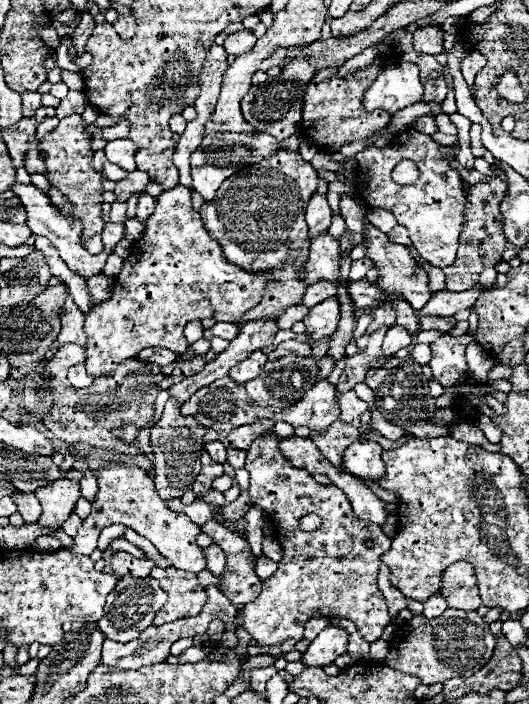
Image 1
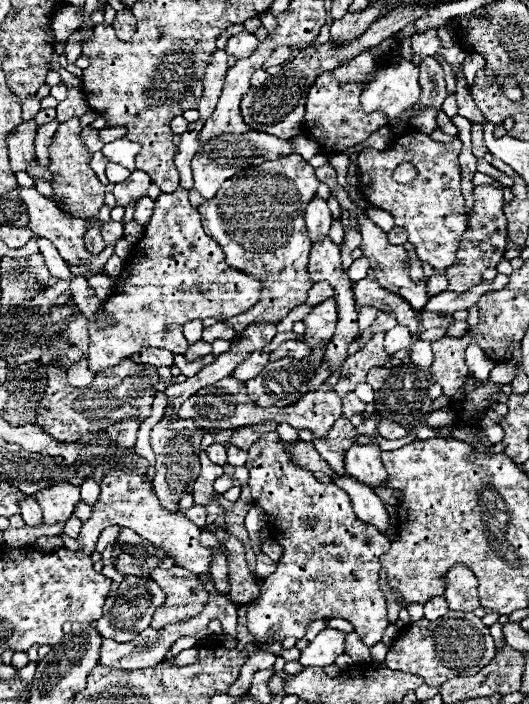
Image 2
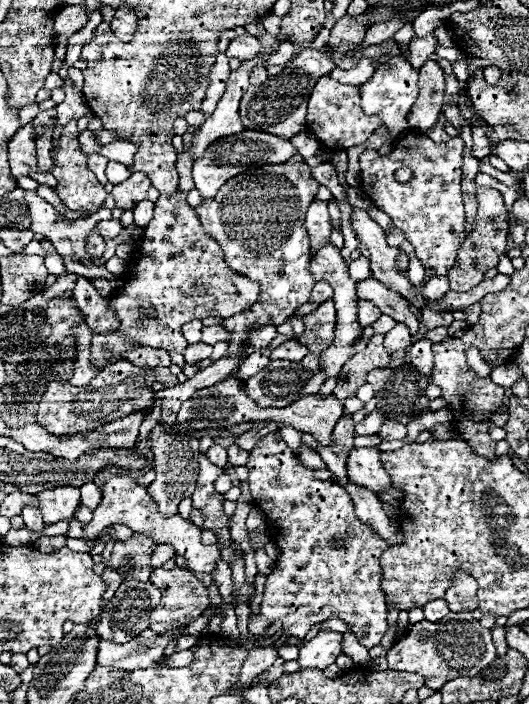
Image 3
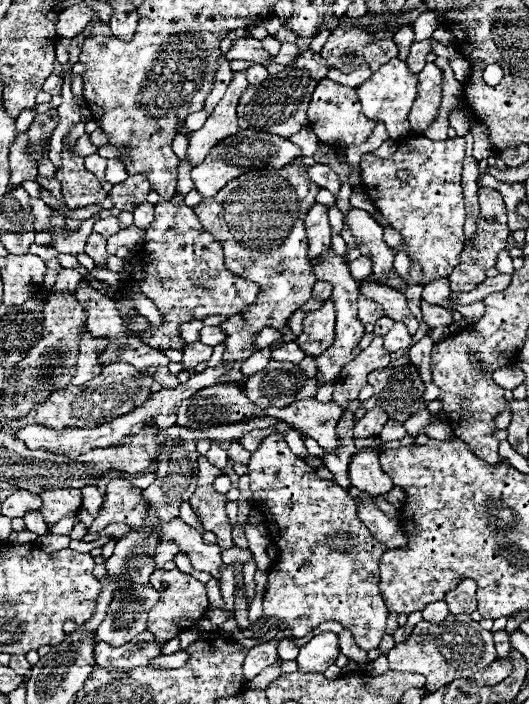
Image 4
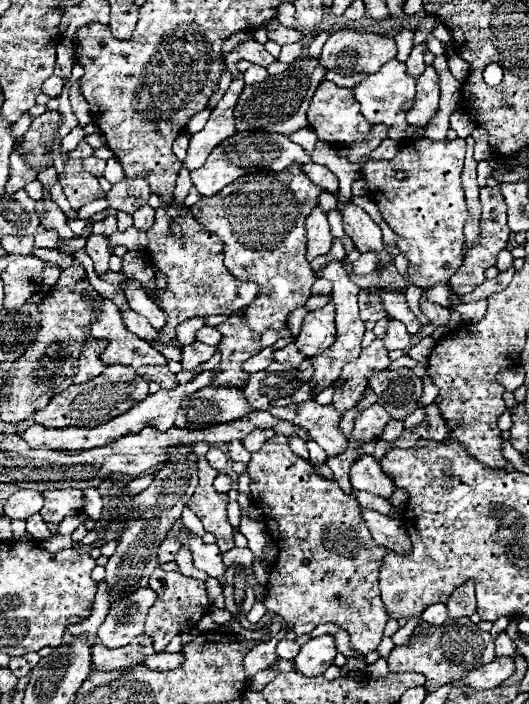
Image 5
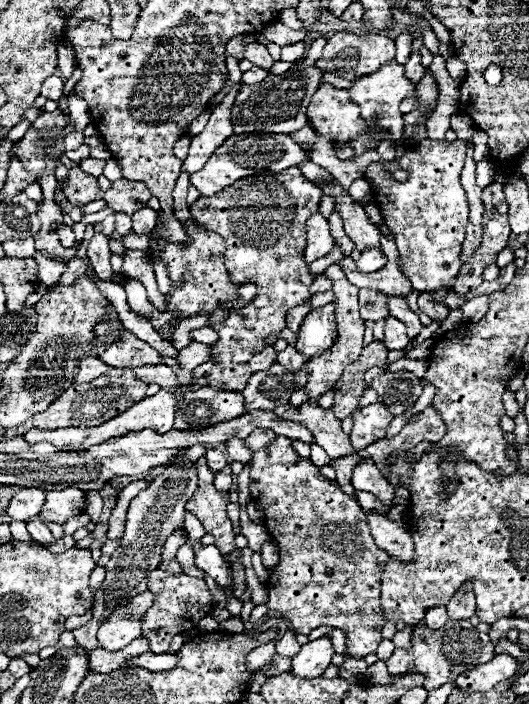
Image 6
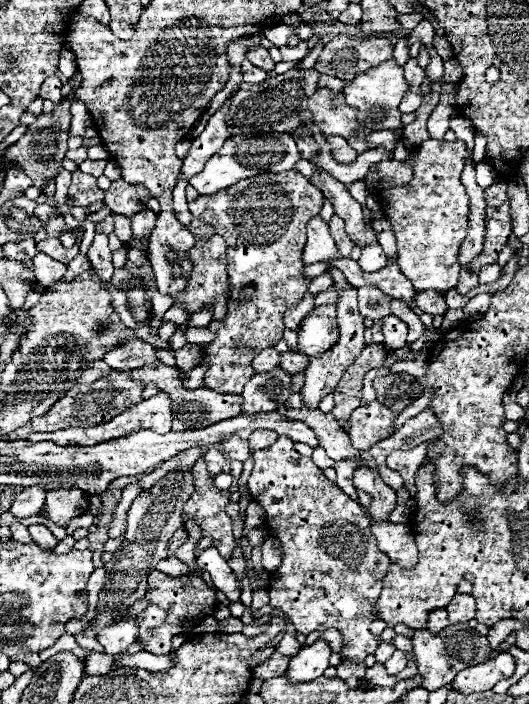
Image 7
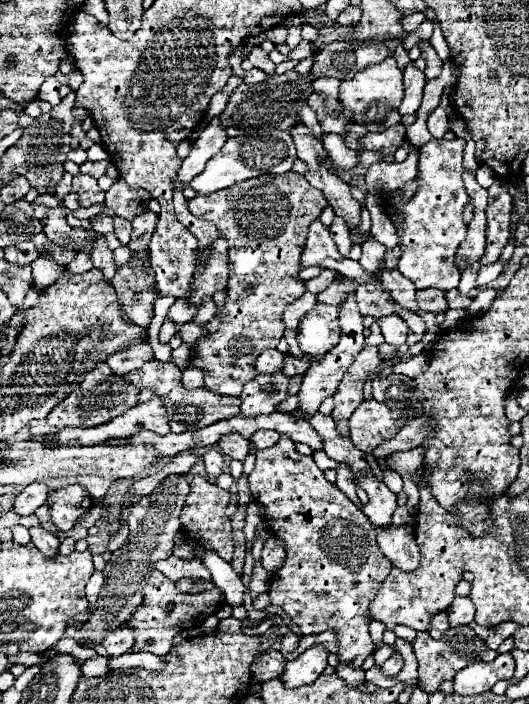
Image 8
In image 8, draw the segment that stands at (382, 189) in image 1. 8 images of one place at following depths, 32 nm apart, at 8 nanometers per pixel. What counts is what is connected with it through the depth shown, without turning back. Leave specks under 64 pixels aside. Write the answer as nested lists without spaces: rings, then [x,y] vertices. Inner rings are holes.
[[[430,140],[418,150],[418,176],[414,182],[418,184],[418,190],[410,200],[402,198],[402,190],[392,190],[386,192],[386,204],[390,210],[390,220],[396,226],[398,240],[400,240],[400,260],[398,260],[398,270],[414,282],[416,290],[426,290],[426,288],[440,288],[448,291],[457,288],[460,280],[460,271],[454,264],[456,250],[460,242],[466,238],[466,224],[464,224],[464,208],[468,204],[468,194],[464,190],[462,182],[462,172],[464,172],[464,140]],[[402,218],[400,224],[396,220]]]

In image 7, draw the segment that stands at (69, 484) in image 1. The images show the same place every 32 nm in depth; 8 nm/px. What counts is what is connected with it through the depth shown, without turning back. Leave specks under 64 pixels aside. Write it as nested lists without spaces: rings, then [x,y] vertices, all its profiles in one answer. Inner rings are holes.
[[[64,488],[64,492],[46,492],[46,518],[58,526],[68,526],[74,516],[88,508],[88,494],[80,488]]]

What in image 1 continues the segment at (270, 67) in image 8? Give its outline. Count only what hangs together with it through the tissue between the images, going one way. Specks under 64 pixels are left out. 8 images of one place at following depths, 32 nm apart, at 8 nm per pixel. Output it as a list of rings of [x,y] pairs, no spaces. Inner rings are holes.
[[[240,30],[240,32],[234,32],[230,34],[226,40],[224,40],[224,50],[228,54],[244,54],[248,52],[248,48],[252,48],[252,44],[256,44],[256,36],[250,32],[250,30]]]

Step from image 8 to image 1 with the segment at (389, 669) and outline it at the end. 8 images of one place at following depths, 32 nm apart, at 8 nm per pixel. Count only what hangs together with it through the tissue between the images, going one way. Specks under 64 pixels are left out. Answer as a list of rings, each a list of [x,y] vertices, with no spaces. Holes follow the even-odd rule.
[[[448,608],[448,612],[436,620],[414,616],[400,624],[394,638],[390,640],[390,652],[384,664],[408,676],[416,676],[422,684],[430,686],[436,682],[446,682],[454,676],[472,676],[492,658],[492,652],[494,636],[484,618],[476,612],[460,612],[456,608]]]

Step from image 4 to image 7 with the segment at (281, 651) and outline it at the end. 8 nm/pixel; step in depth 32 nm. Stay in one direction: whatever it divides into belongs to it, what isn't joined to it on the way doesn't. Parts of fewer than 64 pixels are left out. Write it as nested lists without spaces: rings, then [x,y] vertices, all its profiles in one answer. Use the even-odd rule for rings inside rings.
[[[286,632],[276,650],[284,656],[294,656],[300,648],[301,644],[298,642],[296,635]]]

